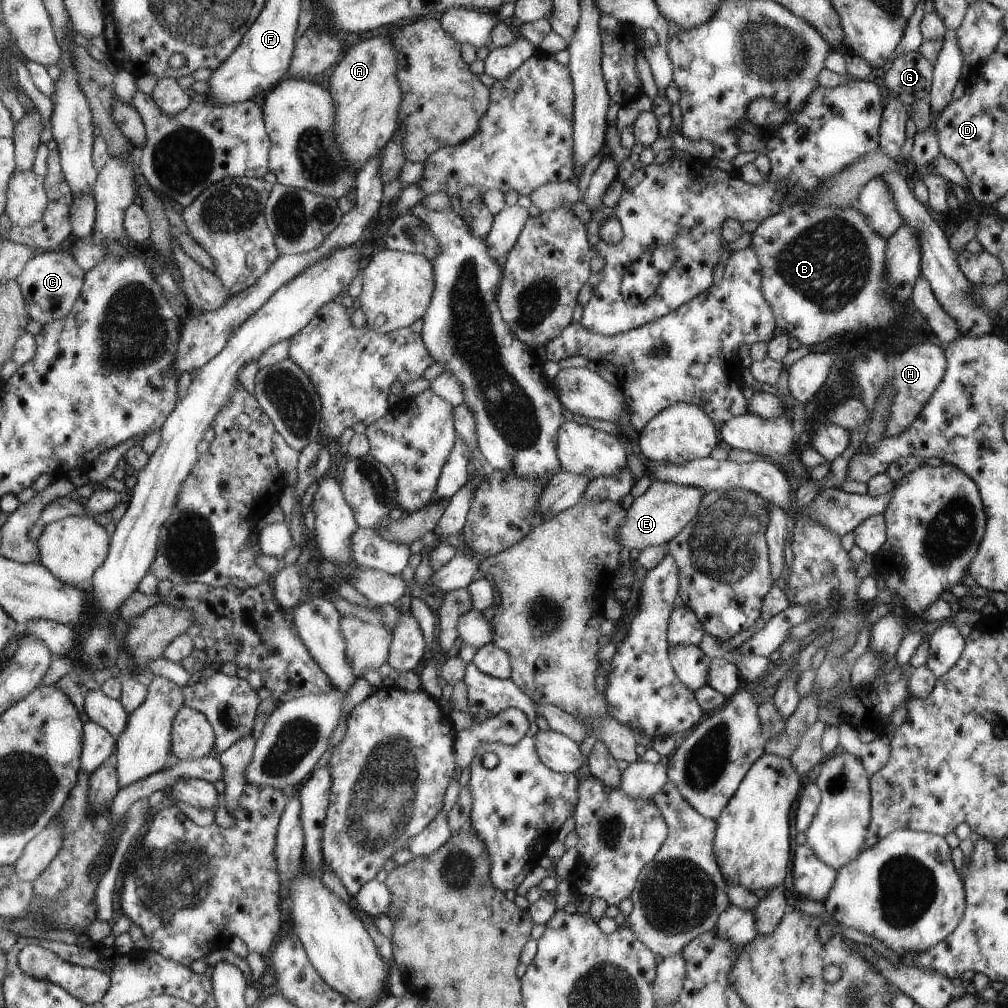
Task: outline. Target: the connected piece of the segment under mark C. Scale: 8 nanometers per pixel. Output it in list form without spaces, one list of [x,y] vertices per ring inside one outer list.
[[[73,247],[58,252],[38,252],[28,260],[23,272],[16,278],[27,296],[28,313],[43,326],[65,318],[81,296],[87,272],[77,262],[72,250]]]

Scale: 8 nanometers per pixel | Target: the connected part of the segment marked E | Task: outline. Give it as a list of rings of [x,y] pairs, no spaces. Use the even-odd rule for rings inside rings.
[[[650,481],[648,489],[634,498],[626,510],[626,517],[618,526],[616,537],[630,550],[643,550],[651,545],[666,544],[698,514],[700,503],[707,491],[689,486]]]

